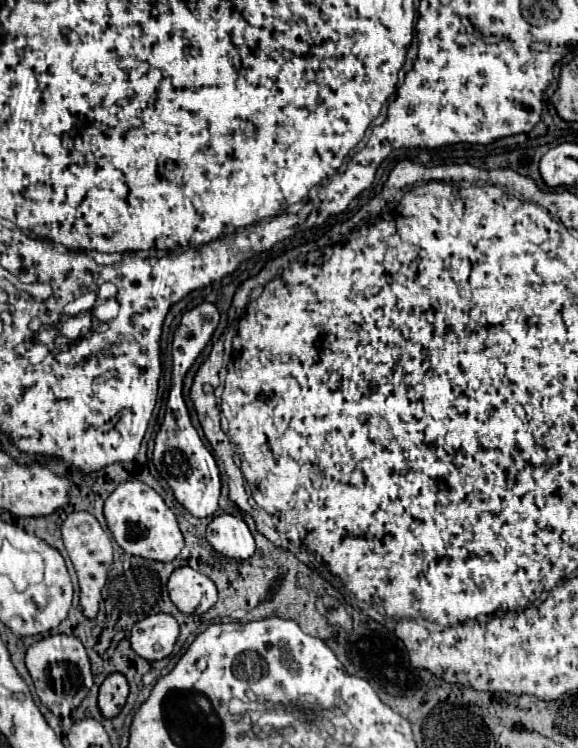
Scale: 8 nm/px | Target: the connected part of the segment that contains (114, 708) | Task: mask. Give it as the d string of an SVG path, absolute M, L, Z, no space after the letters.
M121 673L109 675L101 687L99 687L99 709L105 719L111 719L119 715L121 707L125 705L125 699L129 695L127 679Z

